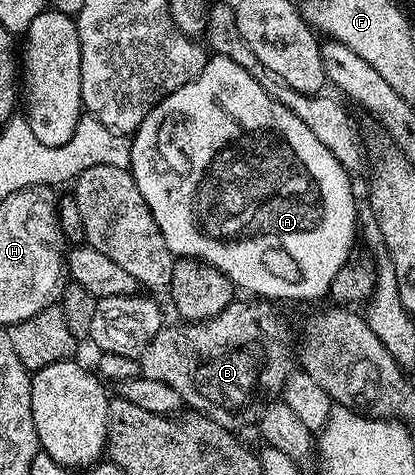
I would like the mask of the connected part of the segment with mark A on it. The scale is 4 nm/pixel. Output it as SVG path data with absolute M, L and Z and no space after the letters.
M214 54L207 57L204 68L200 72L200 76L196 76L196 80L192 80L188 84L184 84L184 88L176 88L176 92L172 92L164 100L160 100L160 104L156 104L152 108L152 112L148 112L148 116L144 116L144 120L139 124L138 129L134 131L130 141L130 165L128 167L130 174L134 177L136 188L140 190L140 195L144 198L144 204L151 210L152 218L156 222L157 228L160 230L161 236L164 238L164 244L170 249L171 253L180 258L199 258L201 262L207 262L215 266L220 272L224 272L224 276L228 276L228 280L232 280L232 284L239 291L247 290L247 295L257 296L262 300L279 300L278 298L291 298L294 302L302 302L305 298L326 298L330 293L330 286L336 280L336 276L347 262L351 261L352 253L350 249L354 246L354 233L359 233L360 222L358 226L358 206L354 203L354 190L350 187L351 171L346 170L340 164L340 160L336 160L336 156L332 156L332 152L328 152L328 148L324 148L324 144L320 144L320 140L316 140L316 135L312 133L312 128L308 128L308 124L304 124L304 120L300 120L300 116L296 116L288 108L284 108L284 104L280 104L272 96L268 96L268 92L264 92L254 77L244 68L240 68L240 64L236 64L232 60L228 60L228 56L220 56Z

